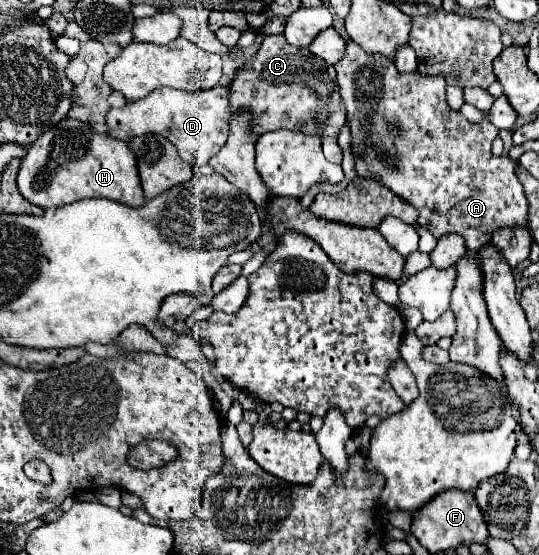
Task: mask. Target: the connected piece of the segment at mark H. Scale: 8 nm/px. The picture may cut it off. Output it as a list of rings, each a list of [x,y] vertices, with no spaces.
[[[65,118],[29,146],[21,160],[17,186],[25,200],[41,208],[59,208],[83,198],[109,198],[135,208],[145,202],[129,144],[109,134],[95,134],[91,124],[73,118]]]

